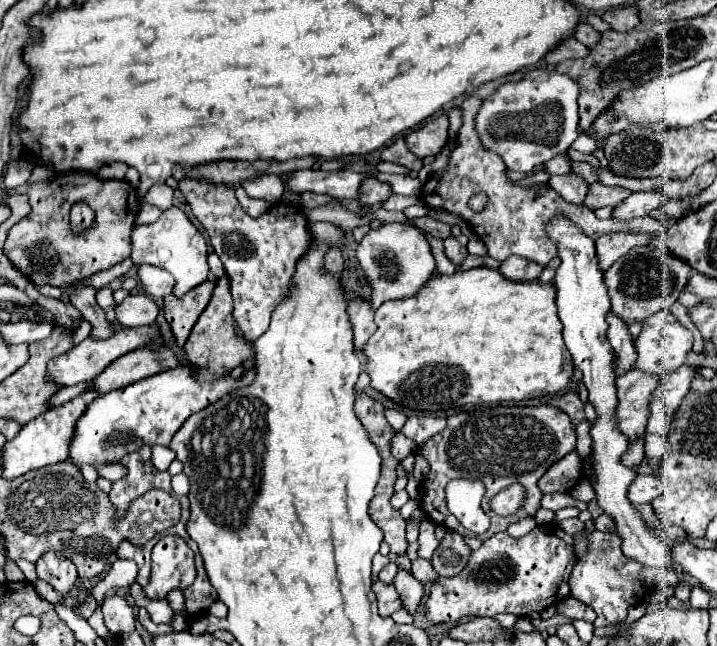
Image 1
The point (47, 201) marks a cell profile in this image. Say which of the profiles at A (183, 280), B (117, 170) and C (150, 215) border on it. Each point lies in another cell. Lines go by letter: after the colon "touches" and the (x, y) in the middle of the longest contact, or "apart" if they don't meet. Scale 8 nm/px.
A: touches (131, 242)
B: touches (109, 178)
C: touches (136, 216)

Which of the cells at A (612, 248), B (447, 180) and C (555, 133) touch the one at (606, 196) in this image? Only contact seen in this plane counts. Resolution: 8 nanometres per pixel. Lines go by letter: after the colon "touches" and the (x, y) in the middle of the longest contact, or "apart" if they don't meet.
A: apart
B: touches (588, 207)
C: apart

